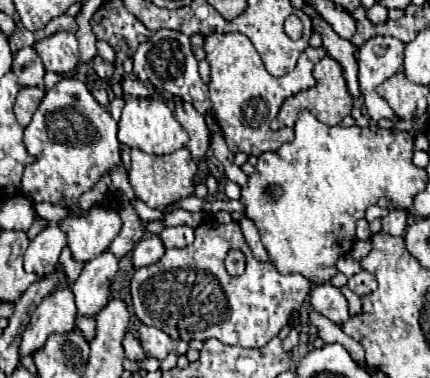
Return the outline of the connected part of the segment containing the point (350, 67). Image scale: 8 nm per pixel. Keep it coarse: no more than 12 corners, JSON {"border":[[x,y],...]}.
{"border":[[313,18],[323,46],[345,72],[353,98],[361,96],[357,82],[357,46],[341,38],[325,20]]}

